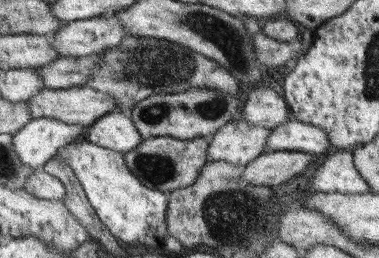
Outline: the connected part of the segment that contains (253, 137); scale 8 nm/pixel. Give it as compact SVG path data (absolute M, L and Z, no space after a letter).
M231 120L217 134L209 136L207 162L225 162L245 168L251 160L267 152L267 138L271 128L253 126L243 120Z

